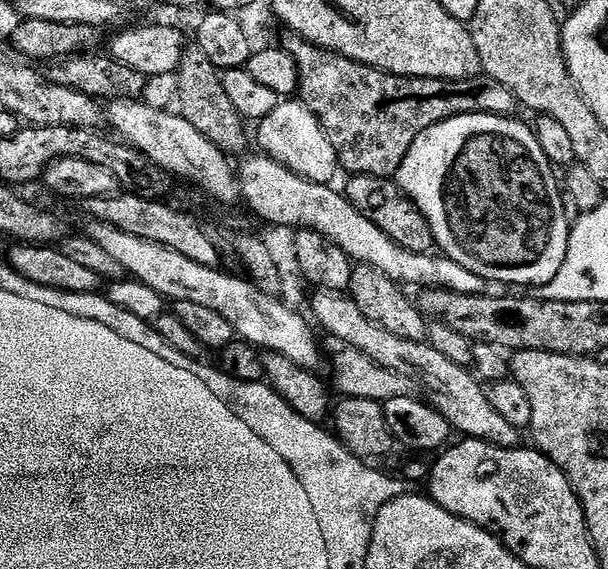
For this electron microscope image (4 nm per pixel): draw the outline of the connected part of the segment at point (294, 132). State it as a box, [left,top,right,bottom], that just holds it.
[264,98,340,185]

